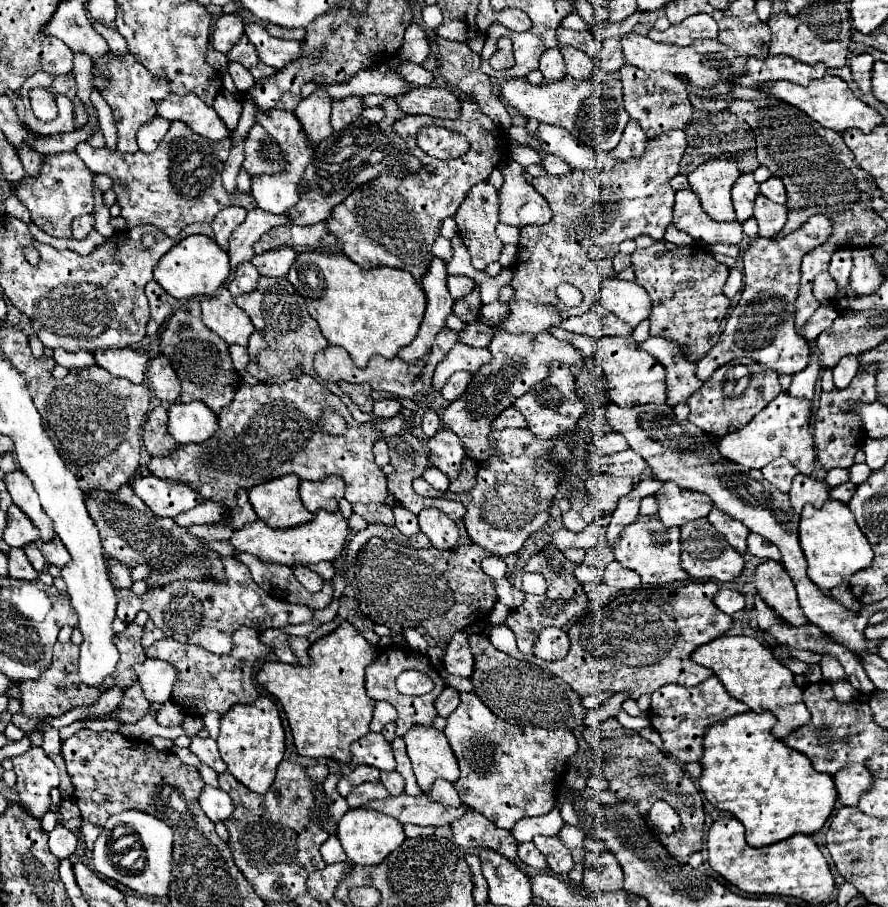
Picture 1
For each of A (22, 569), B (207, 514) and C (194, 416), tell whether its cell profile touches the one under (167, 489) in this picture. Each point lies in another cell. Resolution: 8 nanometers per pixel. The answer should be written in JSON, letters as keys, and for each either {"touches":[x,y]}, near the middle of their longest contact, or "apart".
{"A":"apart","B":{"touches":[190,509]},"C":"apart"}

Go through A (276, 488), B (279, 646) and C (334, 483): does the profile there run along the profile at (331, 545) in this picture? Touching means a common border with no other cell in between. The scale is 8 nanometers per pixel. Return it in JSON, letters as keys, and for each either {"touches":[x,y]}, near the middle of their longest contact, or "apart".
{"A":{"touches":[284,527]},"B":"apart","C":{"touches":[326,510]}}

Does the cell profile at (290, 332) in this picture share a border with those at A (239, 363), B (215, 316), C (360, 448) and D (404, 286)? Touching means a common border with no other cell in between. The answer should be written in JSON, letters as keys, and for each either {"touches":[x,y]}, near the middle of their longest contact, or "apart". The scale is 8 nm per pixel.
{"A":{"touches":[248,356]},"B":{"touches":[248,316]},"C":{"touches":[287,380]},"D":{"touches":[307,310]}}

